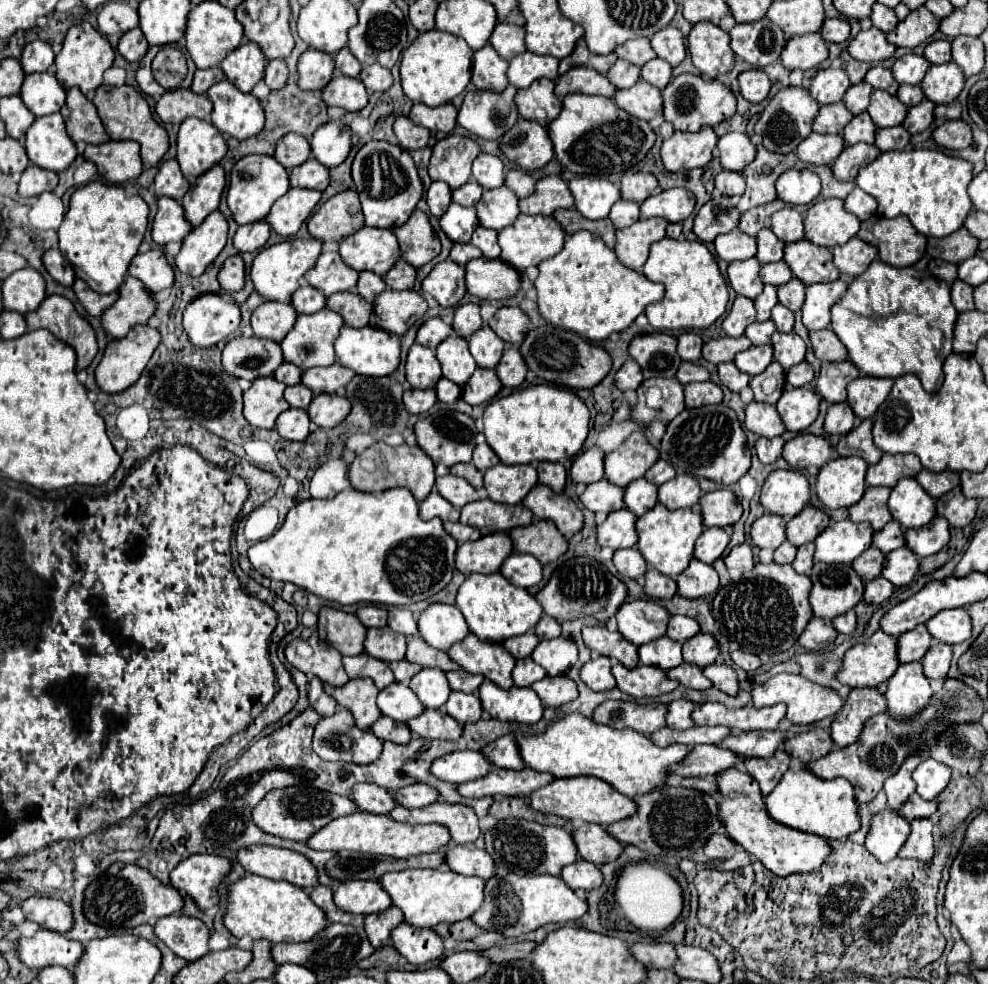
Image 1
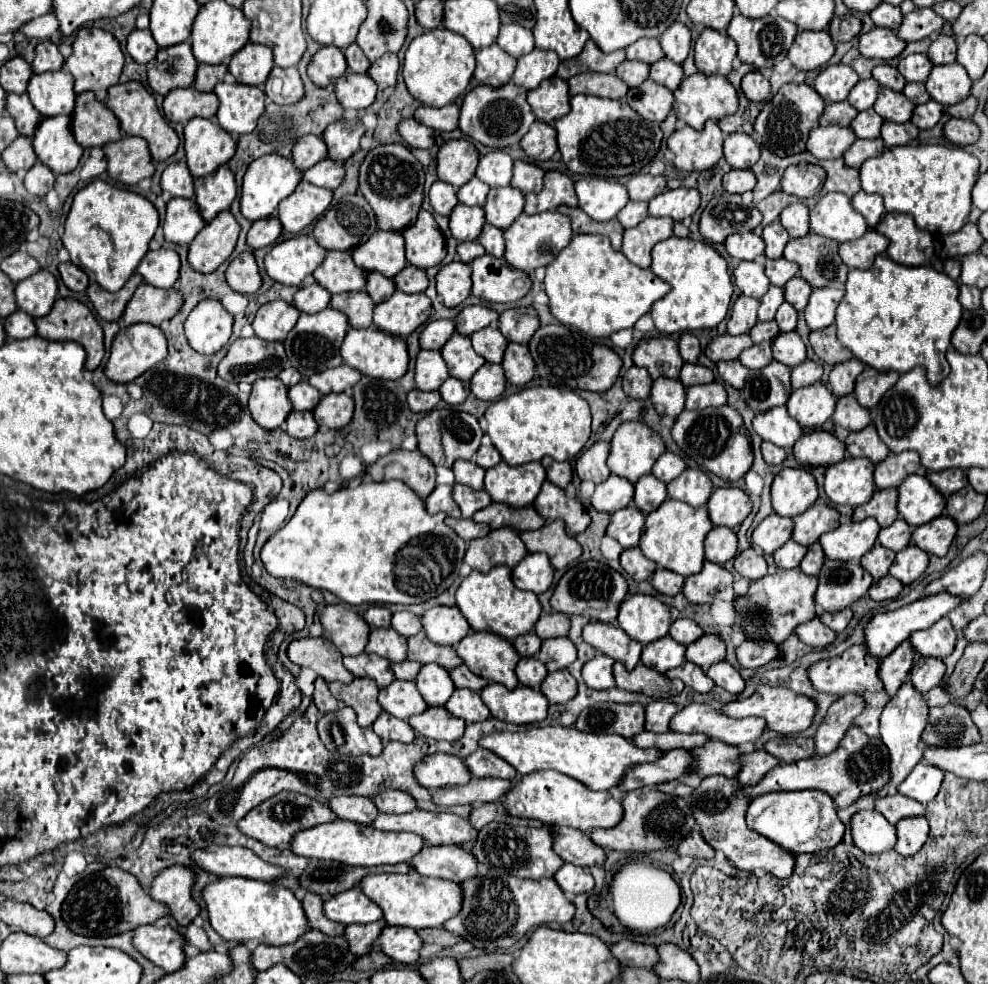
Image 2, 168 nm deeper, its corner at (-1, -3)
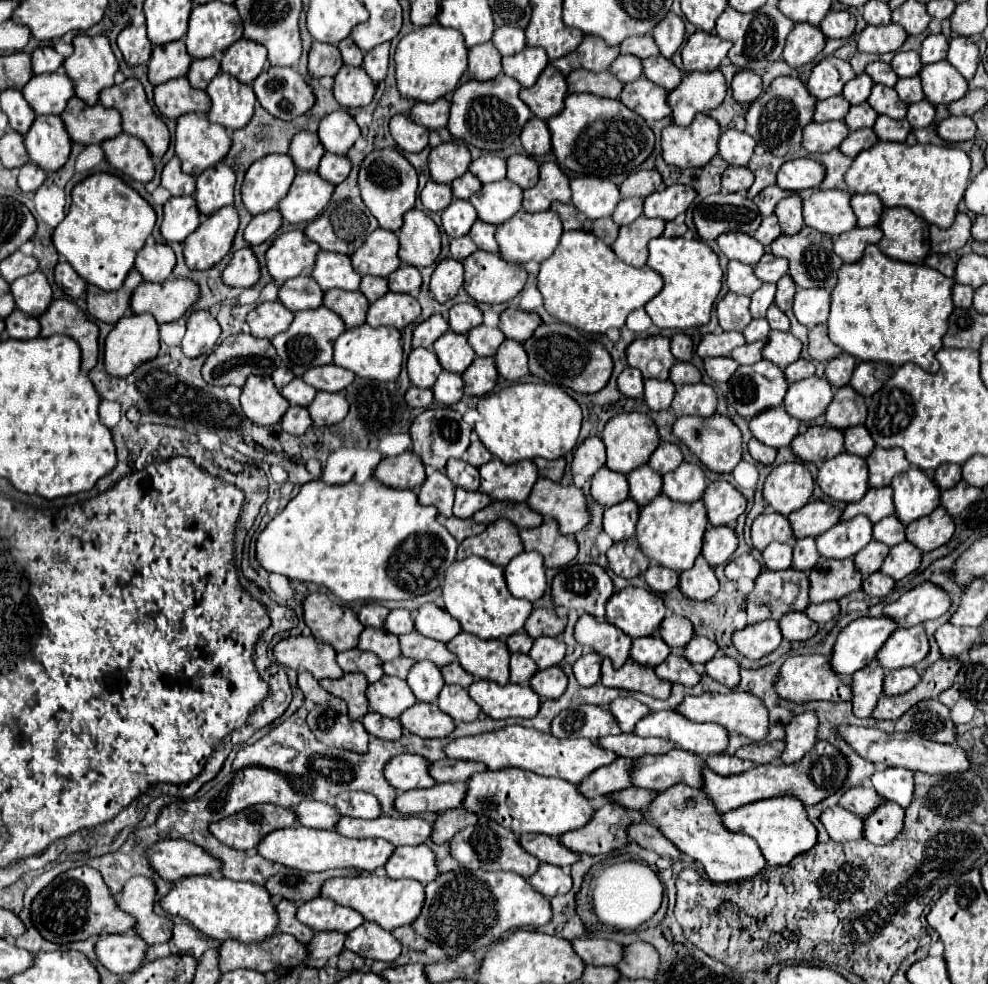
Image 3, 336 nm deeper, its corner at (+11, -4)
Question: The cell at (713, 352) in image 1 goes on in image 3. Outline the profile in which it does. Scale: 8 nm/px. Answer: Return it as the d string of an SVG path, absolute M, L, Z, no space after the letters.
M719 331L719 333L707 333L703 335L699 347L697 347L697 353L699 357L719 357L719 355L731 355L731 351L739 345L745 343L745 337L743 333L737 333L737 331Z

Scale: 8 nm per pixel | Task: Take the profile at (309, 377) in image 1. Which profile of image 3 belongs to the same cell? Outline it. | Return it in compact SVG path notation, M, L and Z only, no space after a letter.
M335 363L313 367L303 375L303 381L313 385L317 391L333 391L333 393L343 391L349 383L353 383L353 379L355 375L349 369L341 369Z

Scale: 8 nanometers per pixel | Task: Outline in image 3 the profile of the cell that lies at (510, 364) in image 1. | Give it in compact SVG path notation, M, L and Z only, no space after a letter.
M505 339L495 355L495 363L501 377L509 381L517 381L519 377L523 377L527 373L527 353L523 349L523 343Z

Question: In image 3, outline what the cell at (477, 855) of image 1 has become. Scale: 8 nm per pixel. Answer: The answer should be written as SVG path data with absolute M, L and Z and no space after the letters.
M427 845L397 847L389 857L389 861L385 863L385 871L393 879L407 877L423 885L439 875L435 867L435 855Z

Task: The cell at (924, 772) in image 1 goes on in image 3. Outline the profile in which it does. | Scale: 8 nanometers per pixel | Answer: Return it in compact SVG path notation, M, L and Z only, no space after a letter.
M897 767L877 769L869 779L881 797L899 803L901 807L907 807L911 803L913 799L913 773L911 771L897 769Z

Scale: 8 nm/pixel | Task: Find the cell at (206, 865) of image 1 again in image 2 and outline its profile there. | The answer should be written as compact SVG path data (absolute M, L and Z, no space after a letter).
M169 866L151 884L149 894L157 902L169 906L171 914L181 926L187 926L199 912L199 904L193 900L195 870L191 866Z

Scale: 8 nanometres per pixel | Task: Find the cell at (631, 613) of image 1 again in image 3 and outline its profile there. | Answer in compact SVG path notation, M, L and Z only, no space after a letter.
M625 587L615 591L607 601L605 619L619 627L629 637L645 637L653 635L661 625L667 609L661 593L653 593L641 587Z

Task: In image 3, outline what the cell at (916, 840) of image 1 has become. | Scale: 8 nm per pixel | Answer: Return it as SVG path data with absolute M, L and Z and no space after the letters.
M883 801L881 807L877 807L873 815L869 815L869 819L863 819L865 839L875 845L889 843L903 829L903 817L905 817L903 807L897 807L897 803Z

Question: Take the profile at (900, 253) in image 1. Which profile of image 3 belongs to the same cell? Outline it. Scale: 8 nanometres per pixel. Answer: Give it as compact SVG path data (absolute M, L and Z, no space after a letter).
M907 207L885 209L879 219L879 227L883 231L879 249L887 257L905 263L921 263L927 257L931 249L931 245L927 245L929 225Z

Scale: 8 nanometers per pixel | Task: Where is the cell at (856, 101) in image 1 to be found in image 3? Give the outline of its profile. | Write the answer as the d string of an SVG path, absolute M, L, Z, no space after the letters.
M867 73L857 75L855 79L851 79L845 87L843 87L843 97L851 103L851 105L859 105L863 101L867 101L869 91L873 87L873 79Z

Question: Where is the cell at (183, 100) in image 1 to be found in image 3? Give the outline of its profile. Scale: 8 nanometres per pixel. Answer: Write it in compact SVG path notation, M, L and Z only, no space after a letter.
M177 77L155 87L155 105L161 115L177 119L185 113L207 113L211 103L209 95L201 89L193 89L187 77Z

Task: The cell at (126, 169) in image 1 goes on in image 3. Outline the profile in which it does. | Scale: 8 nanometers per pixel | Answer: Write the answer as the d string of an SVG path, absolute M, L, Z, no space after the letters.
M121 133L113 139L107 139L101 143L107 161L125 177L131 177L141 183L149 183L155 175L153 157L147 149L147 145L131 137L127 133Z

